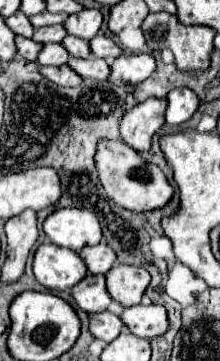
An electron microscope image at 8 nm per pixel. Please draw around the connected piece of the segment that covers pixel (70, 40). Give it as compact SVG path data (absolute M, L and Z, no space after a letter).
M65 36L65 38L61 40L61 44L63 44L63 48L65 48L71 56L75 56L75 58L91 58L89 44L87 44L85 40L81 40L81 38Z

